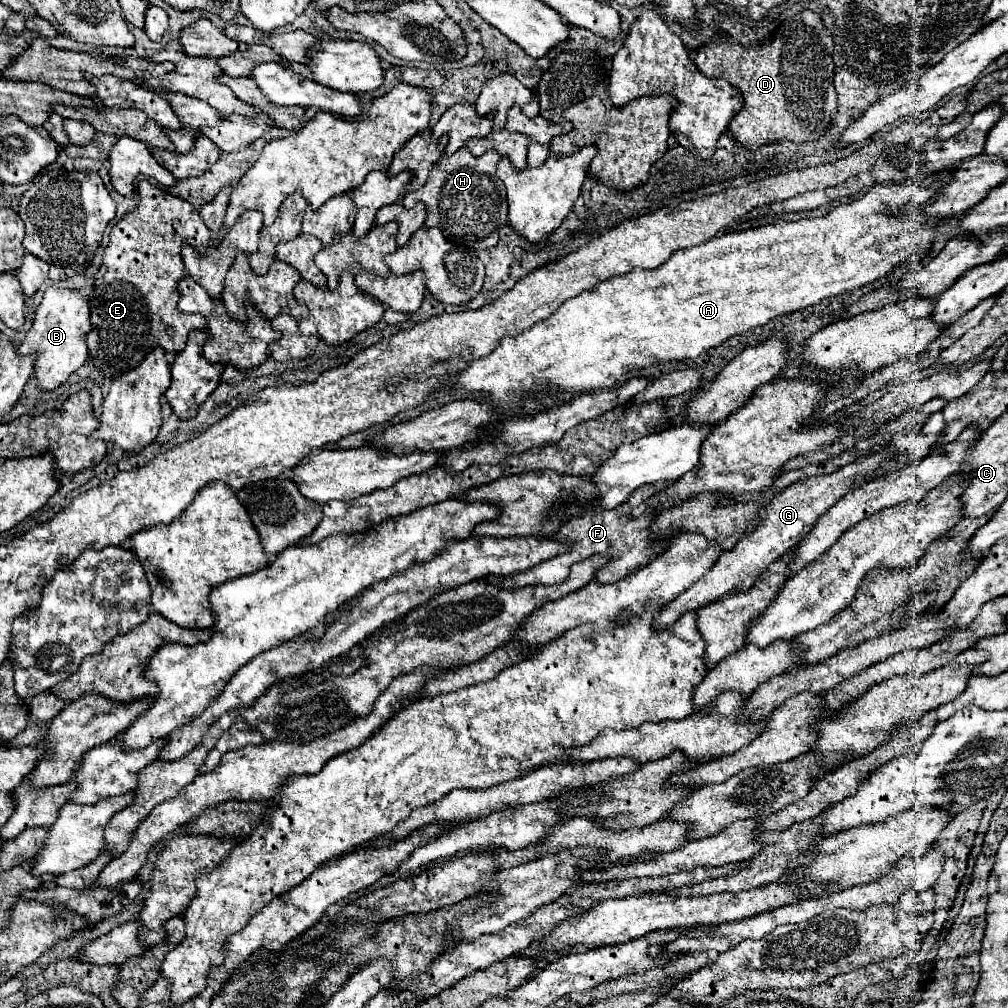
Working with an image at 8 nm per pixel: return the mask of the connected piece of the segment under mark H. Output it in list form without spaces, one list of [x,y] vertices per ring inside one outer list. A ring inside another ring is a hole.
[[[460,148],[450,158],[440,158],[426,182],[426,186],[404,196],[404,206],[412,208],[416,202],[426,204],[426,222],[424,226],[443,225],[442,231],[454,244],[470,248],[490,248],[498,244],[500,228],[508,224],[508,204],[506,204],[506,186],[496,178],[498,152],[486,152],[486,158],[476,158],[468,148]]]

